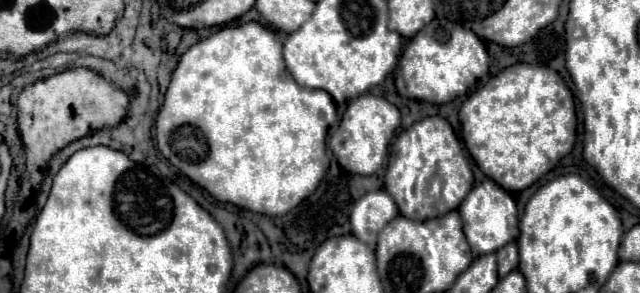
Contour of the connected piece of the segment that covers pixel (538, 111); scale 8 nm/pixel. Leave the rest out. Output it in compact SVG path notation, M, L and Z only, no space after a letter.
M516 63L474 91L460 107L462 137L484 175L506 191L522 191L574 149L574 97L550 67Z

